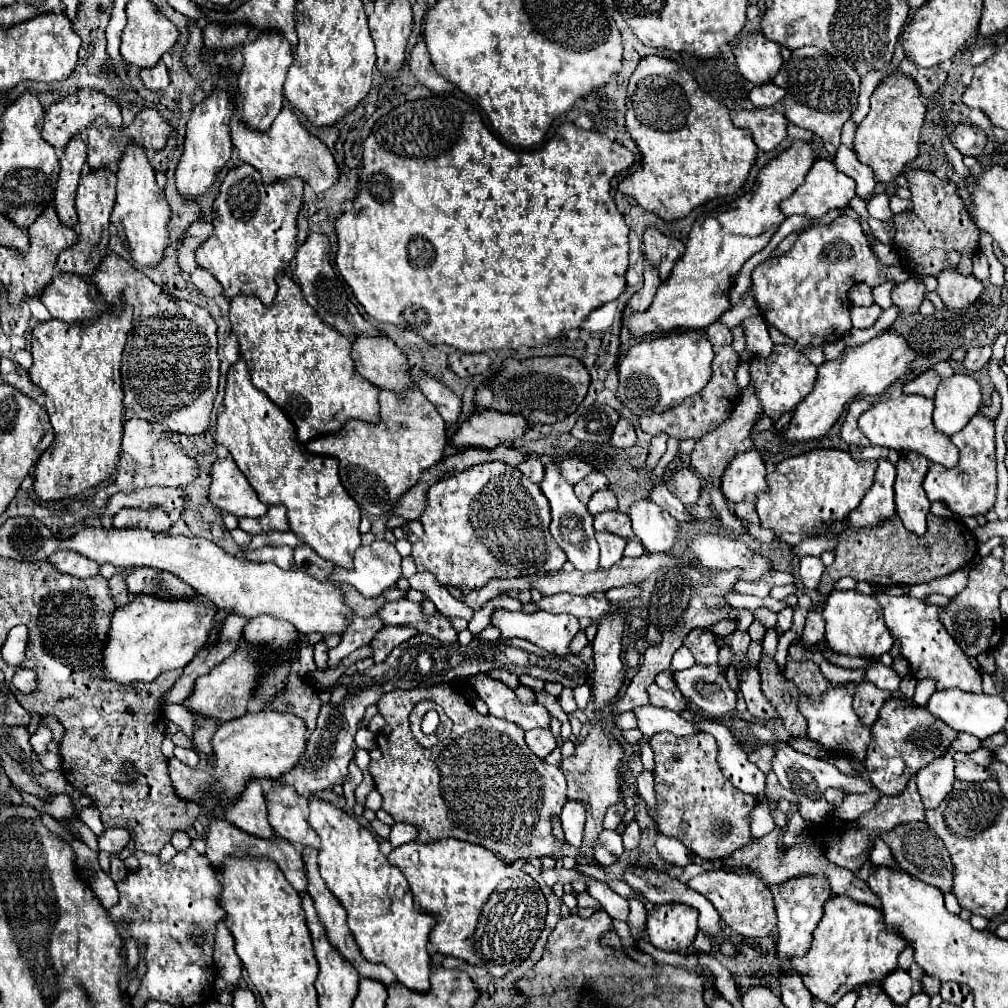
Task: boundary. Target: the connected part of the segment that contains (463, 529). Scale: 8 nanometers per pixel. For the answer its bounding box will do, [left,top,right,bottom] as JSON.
[412,461,566,589]

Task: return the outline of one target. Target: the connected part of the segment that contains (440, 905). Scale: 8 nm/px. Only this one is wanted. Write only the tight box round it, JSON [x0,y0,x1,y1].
[388,839,546,977]

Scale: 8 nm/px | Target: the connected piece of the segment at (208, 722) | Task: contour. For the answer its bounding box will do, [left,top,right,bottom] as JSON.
[194,713,220,753]

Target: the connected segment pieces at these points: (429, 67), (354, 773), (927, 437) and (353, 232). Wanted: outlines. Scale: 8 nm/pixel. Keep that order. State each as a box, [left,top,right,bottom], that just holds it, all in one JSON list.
[[408,41,454,93],[344,761,362,807],[858,393,958,467],[334,95,634,353]]

